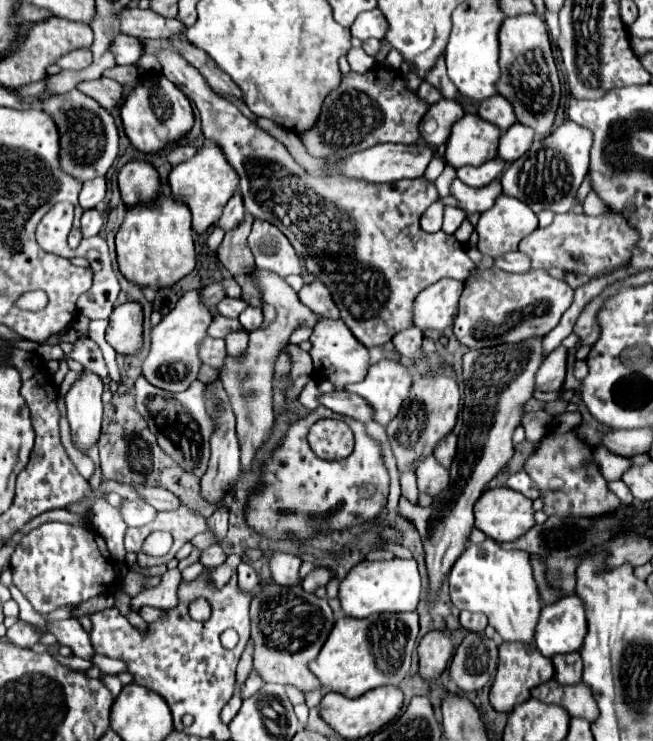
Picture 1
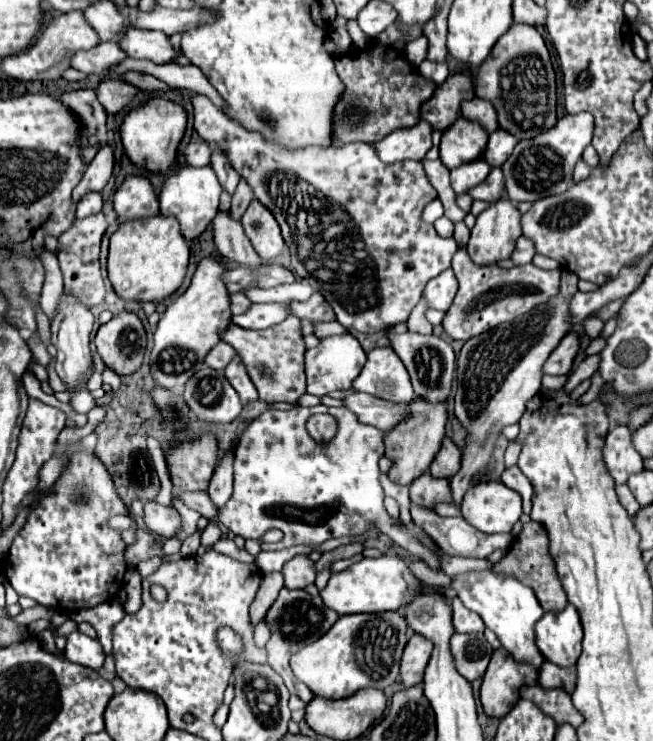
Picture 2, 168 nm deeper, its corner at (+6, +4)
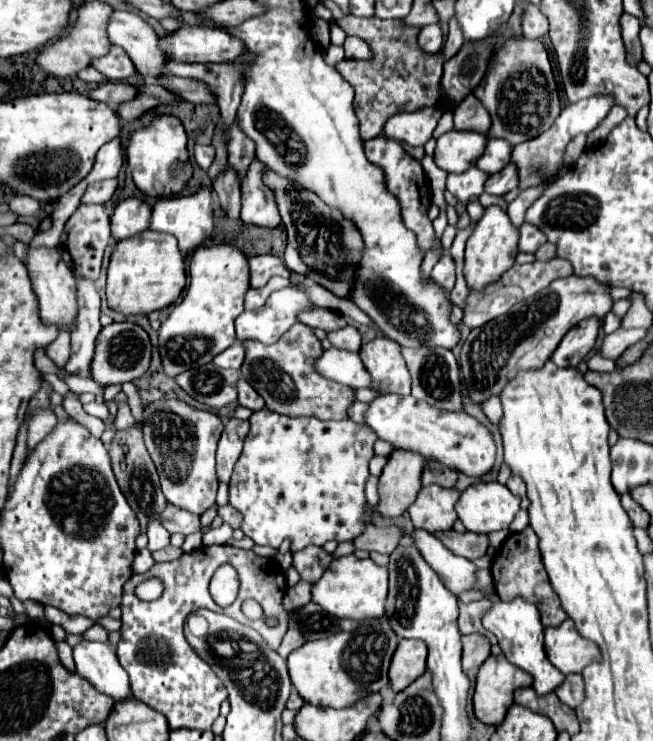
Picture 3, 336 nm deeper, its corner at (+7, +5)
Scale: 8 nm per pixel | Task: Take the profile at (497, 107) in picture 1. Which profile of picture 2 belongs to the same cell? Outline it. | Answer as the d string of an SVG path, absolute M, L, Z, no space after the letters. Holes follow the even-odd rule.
M478 97L470 101L462 101L462 117L466 117L468 121L478 121L486 129L486 133L492 133L498 129L496 113L490 101L484 101Z

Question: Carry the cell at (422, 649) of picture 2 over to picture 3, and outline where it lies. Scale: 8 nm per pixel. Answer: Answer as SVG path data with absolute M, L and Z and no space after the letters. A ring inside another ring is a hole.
M401 640L391 660L391 688L401 692L425 672L427 648L421 640Z

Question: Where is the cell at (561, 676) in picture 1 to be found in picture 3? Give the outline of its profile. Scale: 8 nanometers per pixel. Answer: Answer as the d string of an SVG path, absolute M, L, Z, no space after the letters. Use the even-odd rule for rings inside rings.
M567 674L563 684L557 686L555 694L559 696L559 700L571 708L577 708L583 698L585 698L585 690L583 690L583 678L581 674Z

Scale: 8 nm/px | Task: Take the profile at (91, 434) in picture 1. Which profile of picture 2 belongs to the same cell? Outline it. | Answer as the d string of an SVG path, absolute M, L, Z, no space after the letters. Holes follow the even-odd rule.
M62 291L58 307L56 307L56 315L50 319L50 331L52 331L52 345L56 347L56 373L62 377L64 383L68 383L68 387L72 389L86 373L86 369L90 369L90 333L92 333L92 325L94 325L94 315L90 313L90 309L72 293Z

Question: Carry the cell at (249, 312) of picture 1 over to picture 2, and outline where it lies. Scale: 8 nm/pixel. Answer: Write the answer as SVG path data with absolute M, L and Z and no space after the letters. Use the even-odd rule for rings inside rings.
M264 303L264 305L252 305L246 313L236 315L232 321L242 329L260 331L282 323L288 315L290 315L290 307L286 303Z

